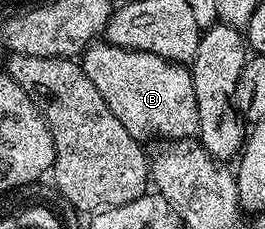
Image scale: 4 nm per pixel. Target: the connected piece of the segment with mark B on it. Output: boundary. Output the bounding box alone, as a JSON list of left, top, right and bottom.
[80,39,198,143]

